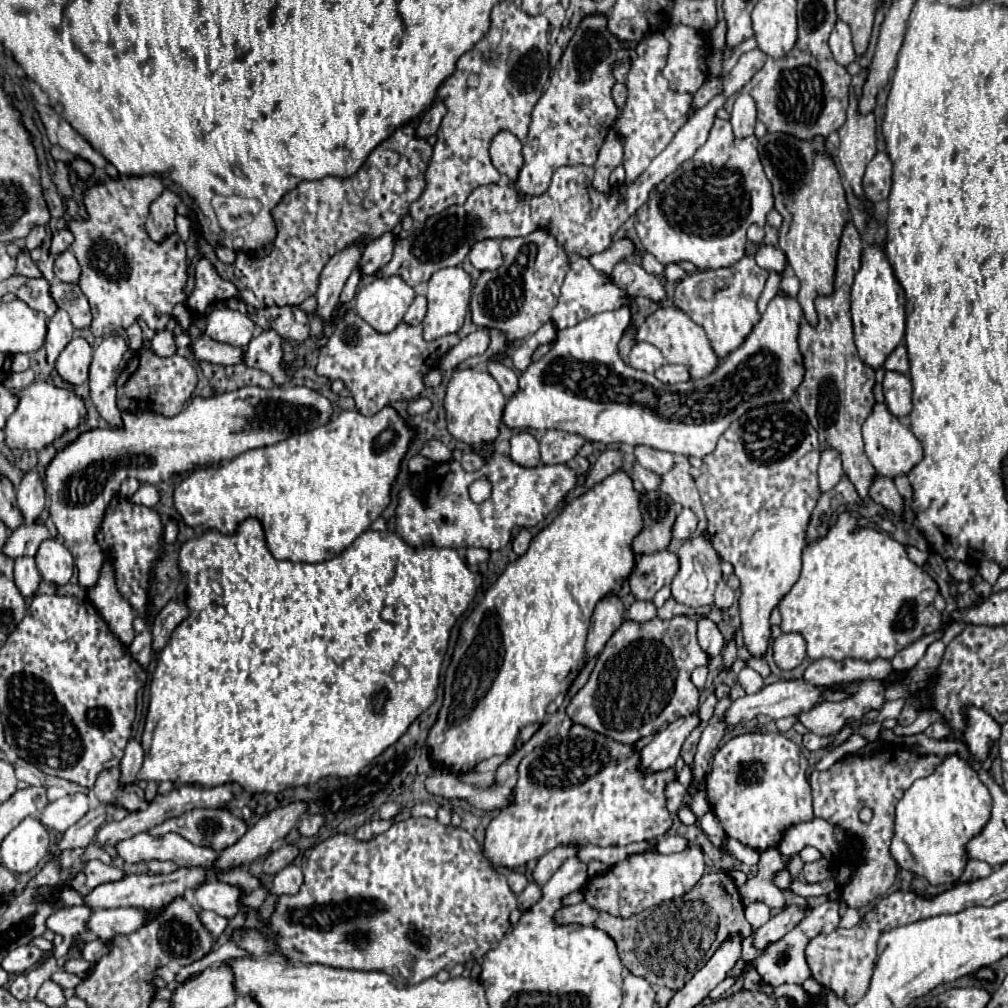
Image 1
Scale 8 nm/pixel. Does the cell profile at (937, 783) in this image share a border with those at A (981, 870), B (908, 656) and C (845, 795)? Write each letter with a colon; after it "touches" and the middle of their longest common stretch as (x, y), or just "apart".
A: touches (963, 870)
B: apart
C: touches (895, 807)

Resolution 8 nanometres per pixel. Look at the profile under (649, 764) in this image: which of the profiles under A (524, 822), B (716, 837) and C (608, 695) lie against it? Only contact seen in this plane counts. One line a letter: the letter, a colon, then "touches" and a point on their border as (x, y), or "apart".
A: touches (649, 773)
B: apart
C: touches (674, 720)

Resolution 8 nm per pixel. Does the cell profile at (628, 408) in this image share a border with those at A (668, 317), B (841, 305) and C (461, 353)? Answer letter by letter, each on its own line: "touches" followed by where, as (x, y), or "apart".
A: touches (704, 376)
B: touches (802, 359)
C: apart

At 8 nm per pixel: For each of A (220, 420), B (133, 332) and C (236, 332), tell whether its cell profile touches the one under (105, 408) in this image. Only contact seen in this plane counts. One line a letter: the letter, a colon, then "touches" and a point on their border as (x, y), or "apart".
A: touches (122, 422)
B: touches (127, 341)
C: apart

